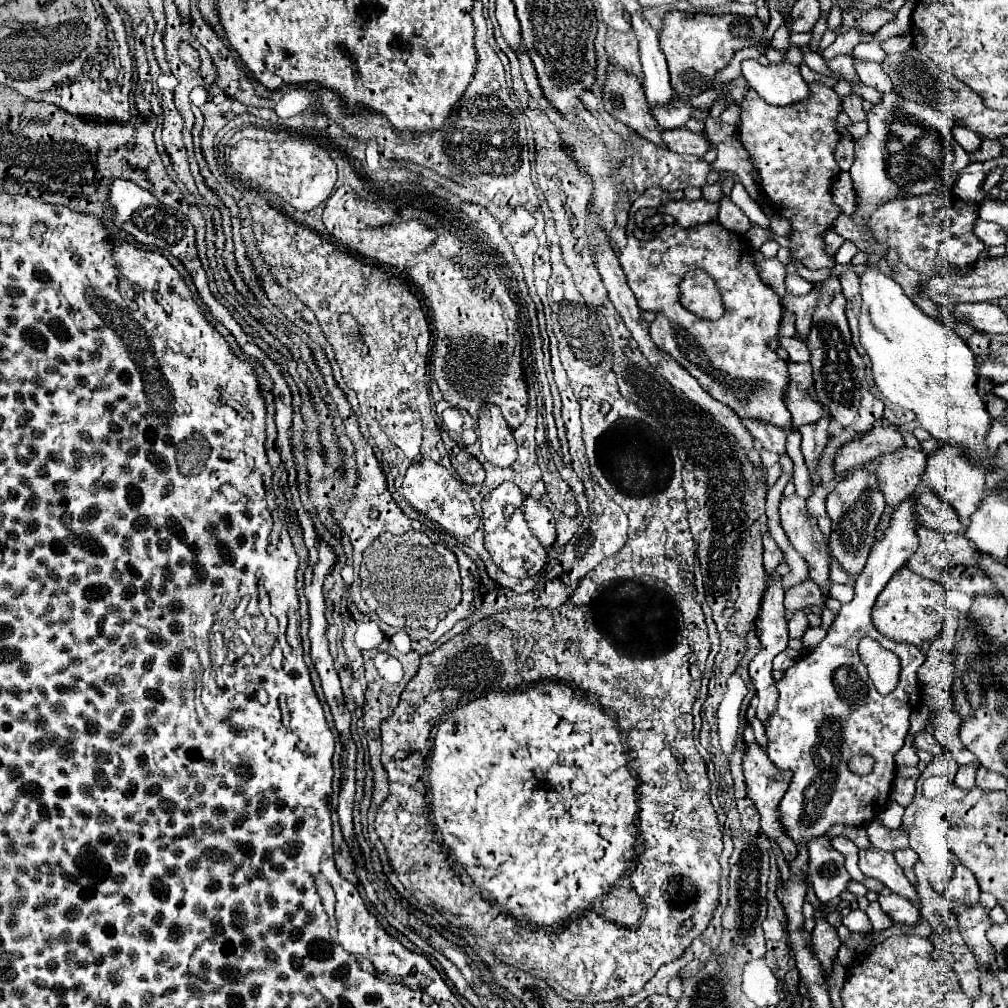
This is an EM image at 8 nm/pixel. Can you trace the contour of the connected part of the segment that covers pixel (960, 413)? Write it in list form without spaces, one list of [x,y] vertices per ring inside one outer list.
[[[867,252],[867,270],[861,274],[863,306],[859,312],[861,344],[871,358],[879,392],[889,402],[913,410],[917,414],[917,424],[925,428],[939,446],[951,444],[959,448],[963,458],[971,464],[987,466],[989,472],[995,472],[999,458],[985,442],[991,416],[975,388],[975,354],[965,340],[941,320],[923,314],[903,288],[879,270],[881,260],[881,254]]]

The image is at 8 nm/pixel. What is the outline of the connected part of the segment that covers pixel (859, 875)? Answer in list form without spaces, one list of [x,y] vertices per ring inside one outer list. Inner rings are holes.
[[[835,836],[835,838],[831,838],[831,846],[839,852],[839,854],[843,854],[843,858],[845,858],[845,870],[849,872],[849,876],[851,876],[851,880],[855,880],[855,882],[865,882],[865,874],[859,870],[859,866],[857,866],[857,846],[849,840],[849,838],[845,838],[845,836]]]

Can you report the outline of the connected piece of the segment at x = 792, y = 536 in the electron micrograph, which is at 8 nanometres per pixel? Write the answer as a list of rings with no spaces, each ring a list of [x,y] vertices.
[[[797,494],[783,496],[779,504],[779,518],[791,546],[807,560],[809,578],[827,592],[831,586],[827,542],[817,528],[817,518],[807,512],[805,498]]]

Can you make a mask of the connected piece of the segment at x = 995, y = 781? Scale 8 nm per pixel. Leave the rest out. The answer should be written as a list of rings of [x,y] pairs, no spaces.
[[[983,766],[977,768],[977,786],[983,790],[1005,790],[1007,788],[1007,780],[995,772],[985,770]]]

